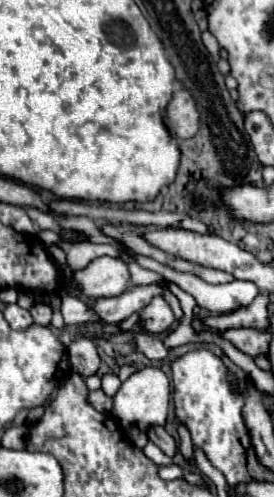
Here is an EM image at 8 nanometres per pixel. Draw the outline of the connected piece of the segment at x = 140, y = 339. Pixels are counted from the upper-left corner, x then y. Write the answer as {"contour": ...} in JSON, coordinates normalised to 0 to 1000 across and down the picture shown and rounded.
{"contour":[[[496,668],[489,672],[496,700],[547,724],[599,724],[613,716],[613,700],[591,692],[591,684],[547,668]]]}

